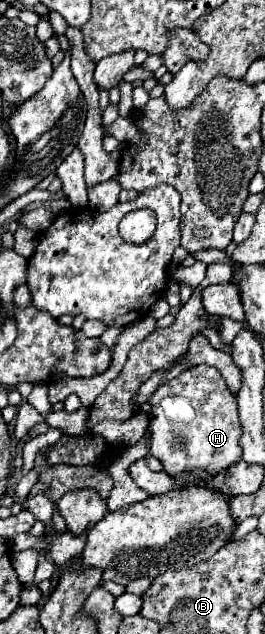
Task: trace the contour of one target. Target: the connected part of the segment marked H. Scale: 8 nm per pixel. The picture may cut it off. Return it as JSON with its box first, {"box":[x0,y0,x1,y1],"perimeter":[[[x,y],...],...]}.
{"box":[149,365,243,475],"perimeter":[[[195,365],[179,377],[163,383],[149,399],[149,455],[163,463],[167,475],[179,473],[209,473],[217,475],[221,469],[241,459],[239,439],[243,435],[237,397],[229,391],[225,379],[215,367]]]}

